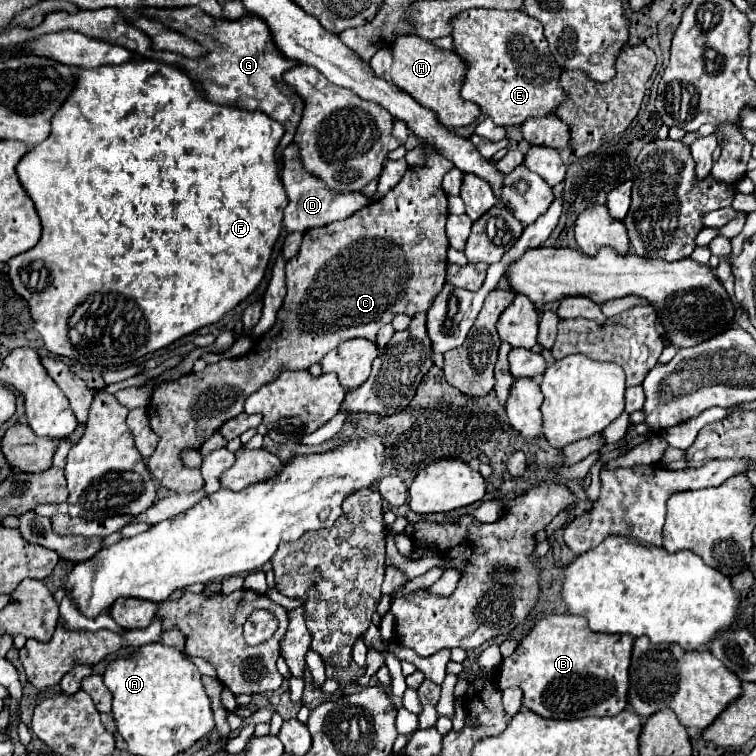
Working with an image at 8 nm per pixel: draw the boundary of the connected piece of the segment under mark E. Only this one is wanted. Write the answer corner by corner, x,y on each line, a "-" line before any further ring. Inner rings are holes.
488,10
488,16
458,16
454,20
452,38
456,42
454,52
468,64
468,76
462,86
462,98
476,102
484,114
488,114
496,126
520,126
528,118
544,118
568,100
568,92
560,86
558,64
550,64
552,56
548,42
542,34
542,24
530,18
526,12
502,12

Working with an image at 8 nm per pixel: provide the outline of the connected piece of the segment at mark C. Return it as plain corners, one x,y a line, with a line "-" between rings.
428,148
428,164
424,168
408,168
404,178
380,200
362,208
354,216
332,222
322,228
310,228
304,232
298,256
286,262
286,286
288,294
278,312
278,320
270,332
260,336
252,350
240,358
220,360
208,364
198,374
186,374
176,382
164,382
154,390
148,404
150,426
160,436
154,454
148,458
148,468
172,492
194,492
204,486
200,470
186,468
180,460
180,452
186,448
198,450
226,420
236,418
244,412
246,398
266,382
278,378
284,370
308,370
320,362
326,352
352,338
376,340
376,332
392,322
396,314
414,316
416,312
428,312
434,296
446,282
446,220
448,220
448,198
442,190
442,176
452,164

